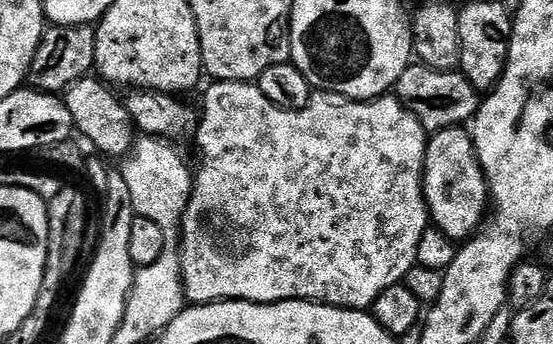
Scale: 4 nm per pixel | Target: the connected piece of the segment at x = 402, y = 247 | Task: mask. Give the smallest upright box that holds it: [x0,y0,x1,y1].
[179,81,429,311]

